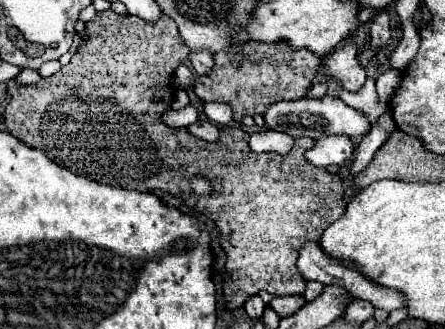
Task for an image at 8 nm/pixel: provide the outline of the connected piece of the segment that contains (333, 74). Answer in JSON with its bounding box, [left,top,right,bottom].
[322,43,366,93]

